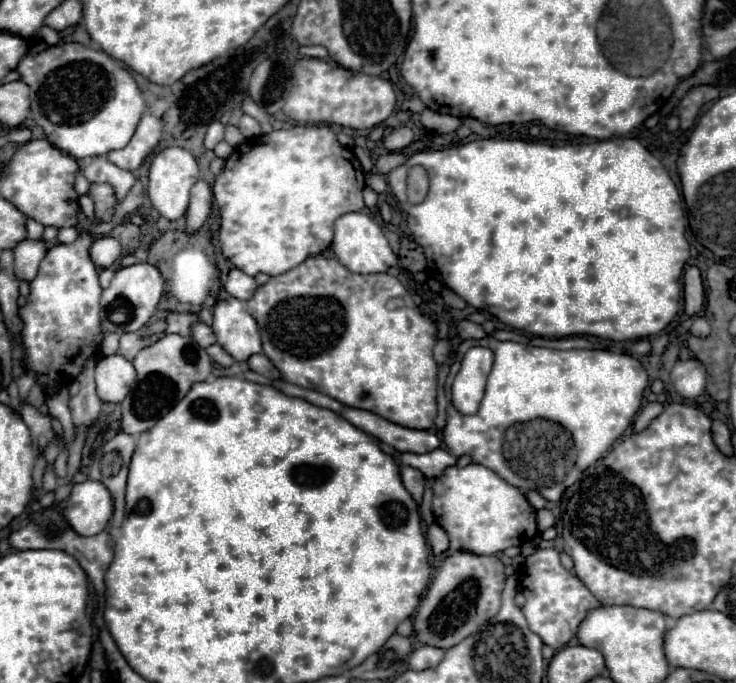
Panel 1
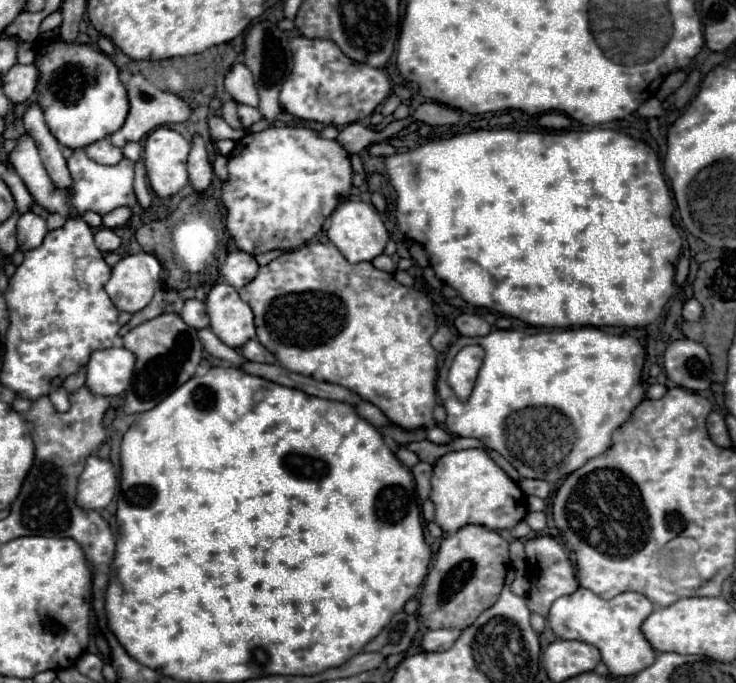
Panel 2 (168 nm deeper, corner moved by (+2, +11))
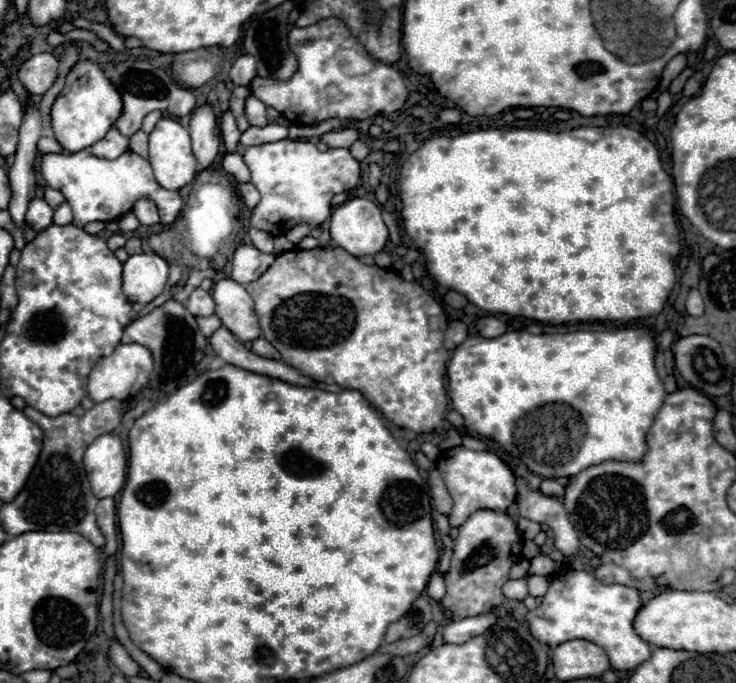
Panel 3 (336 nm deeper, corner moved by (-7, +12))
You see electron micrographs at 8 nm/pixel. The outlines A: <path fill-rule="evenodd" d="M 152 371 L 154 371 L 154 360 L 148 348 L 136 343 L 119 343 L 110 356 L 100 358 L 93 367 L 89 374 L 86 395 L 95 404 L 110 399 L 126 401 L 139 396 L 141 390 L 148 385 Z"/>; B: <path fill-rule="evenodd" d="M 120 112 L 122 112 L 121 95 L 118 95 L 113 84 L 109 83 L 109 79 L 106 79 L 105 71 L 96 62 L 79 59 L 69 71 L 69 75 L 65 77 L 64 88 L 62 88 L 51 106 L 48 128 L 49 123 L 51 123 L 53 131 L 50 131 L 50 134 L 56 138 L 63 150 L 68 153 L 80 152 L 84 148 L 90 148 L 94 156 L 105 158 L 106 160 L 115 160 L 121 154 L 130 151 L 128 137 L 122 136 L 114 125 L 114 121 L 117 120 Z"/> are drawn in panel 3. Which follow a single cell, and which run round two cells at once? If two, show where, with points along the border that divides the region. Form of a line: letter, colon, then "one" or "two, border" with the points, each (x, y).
A: one
B: two, border (114, 125), (102, 136), (89, 147)

